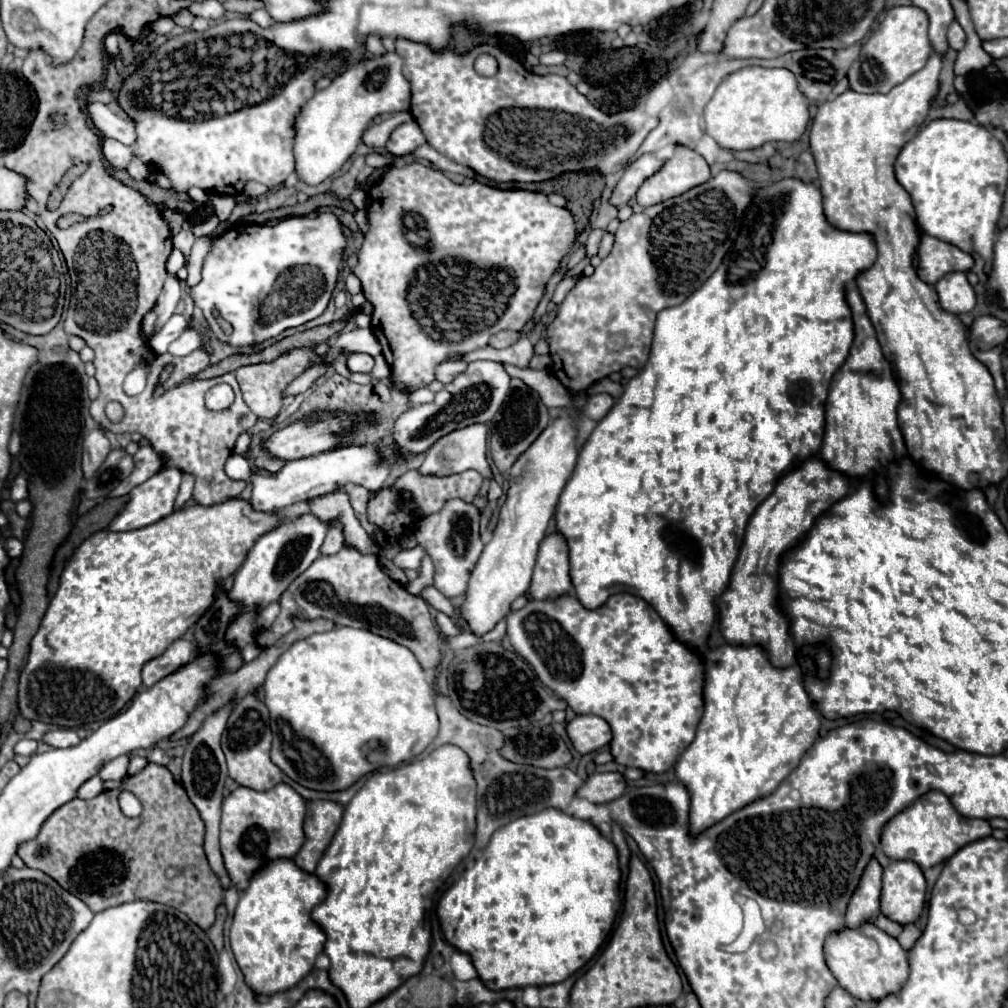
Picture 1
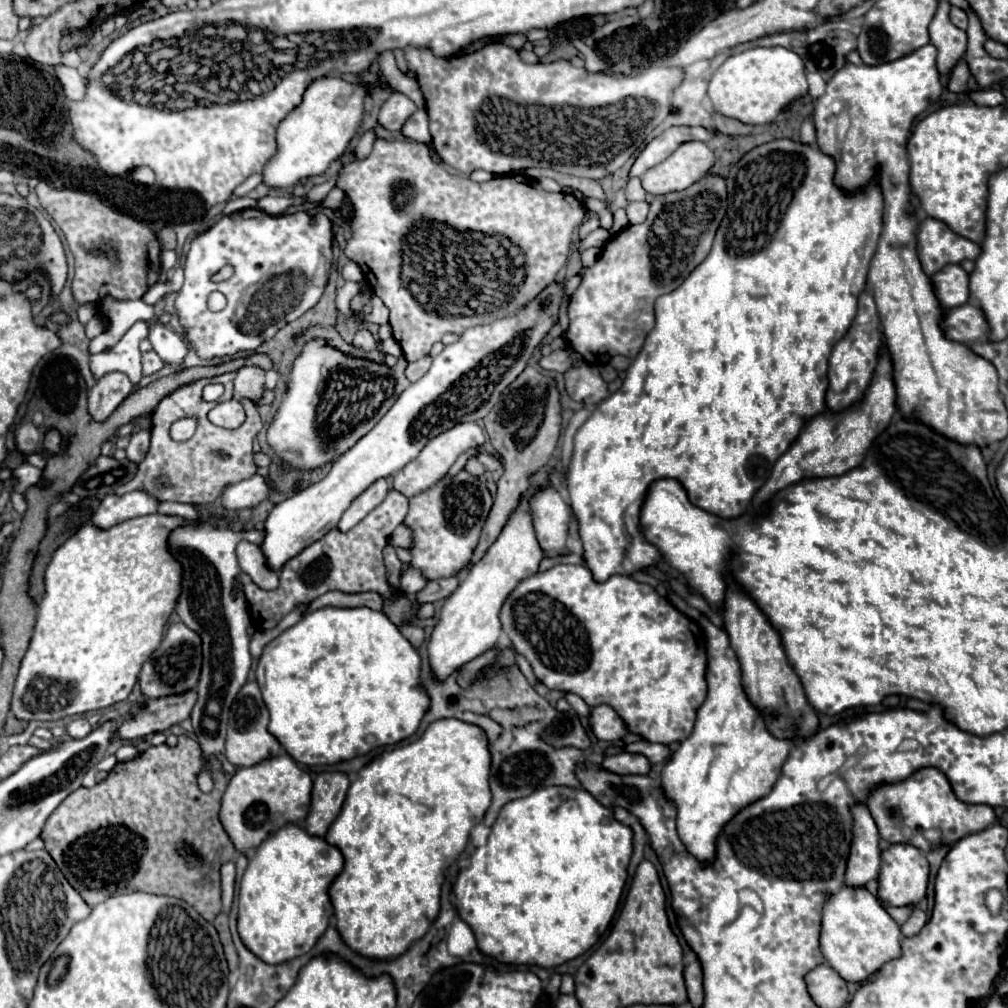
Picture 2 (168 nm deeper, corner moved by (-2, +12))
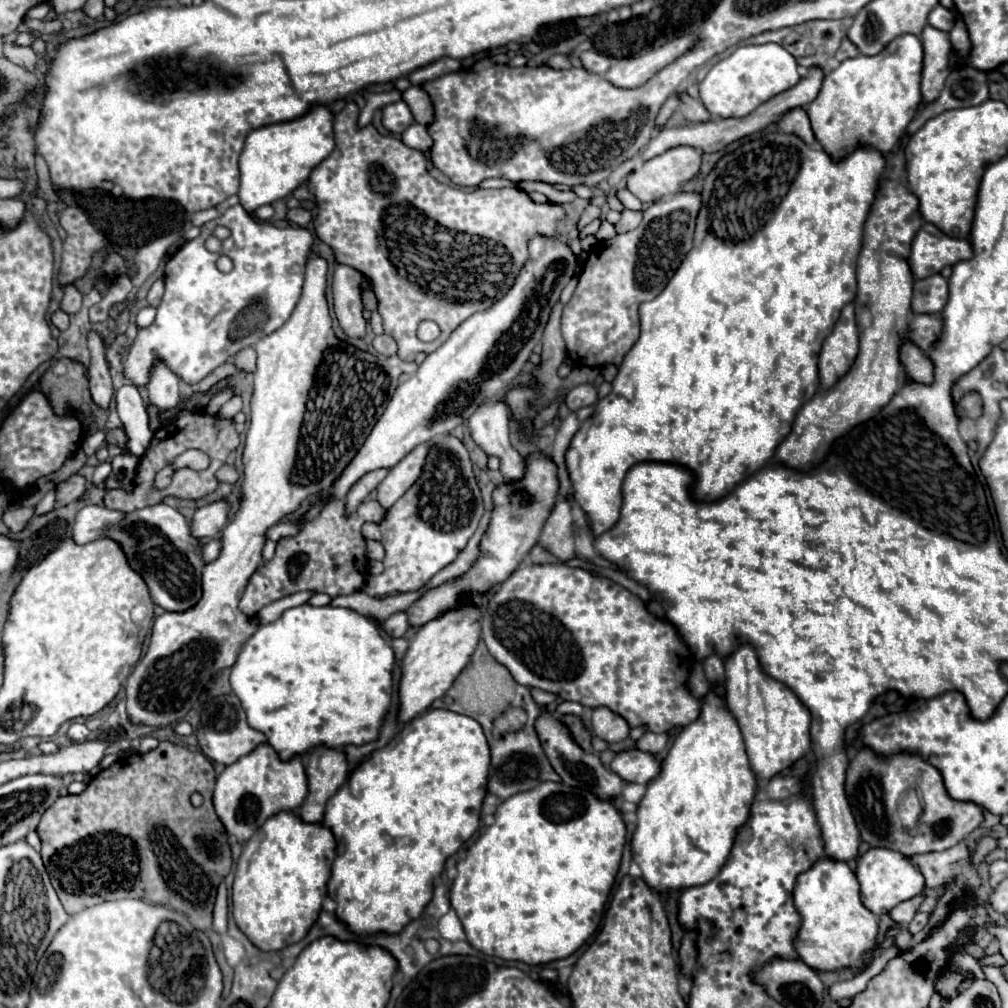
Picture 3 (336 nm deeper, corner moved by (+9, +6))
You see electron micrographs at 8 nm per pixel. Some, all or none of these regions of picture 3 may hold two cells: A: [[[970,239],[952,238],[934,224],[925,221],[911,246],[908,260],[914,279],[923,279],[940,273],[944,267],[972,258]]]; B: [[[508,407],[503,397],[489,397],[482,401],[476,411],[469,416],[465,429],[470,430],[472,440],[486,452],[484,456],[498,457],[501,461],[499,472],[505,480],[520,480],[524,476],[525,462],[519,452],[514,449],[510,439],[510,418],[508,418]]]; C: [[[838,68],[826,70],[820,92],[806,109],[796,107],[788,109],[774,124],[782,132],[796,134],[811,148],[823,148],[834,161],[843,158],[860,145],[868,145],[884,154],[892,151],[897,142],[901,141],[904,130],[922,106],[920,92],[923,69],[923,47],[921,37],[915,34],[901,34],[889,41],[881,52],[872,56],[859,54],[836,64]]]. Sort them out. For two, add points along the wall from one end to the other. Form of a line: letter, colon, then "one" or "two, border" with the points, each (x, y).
A: one
B: one
C: two, border (806, 109), (811, 129), (820, 147)

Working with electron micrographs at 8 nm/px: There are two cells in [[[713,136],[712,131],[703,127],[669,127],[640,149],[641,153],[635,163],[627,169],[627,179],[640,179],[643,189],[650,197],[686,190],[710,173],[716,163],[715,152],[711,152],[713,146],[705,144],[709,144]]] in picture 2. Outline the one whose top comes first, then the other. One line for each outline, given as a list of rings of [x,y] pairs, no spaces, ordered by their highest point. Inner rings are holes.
[[[669,127],[640,149],[641,153],[635,163],[627,169],[627,179],[640,179],[647,170],[666,160],[684,142],[701,141],[709,144],[713,136],[712,131],[703,127]]]
[[[701,141],[684,142],[666,160],[653,166],[640,177],[650,197],[686,190],[704,178],[716,163],[713,146]]]

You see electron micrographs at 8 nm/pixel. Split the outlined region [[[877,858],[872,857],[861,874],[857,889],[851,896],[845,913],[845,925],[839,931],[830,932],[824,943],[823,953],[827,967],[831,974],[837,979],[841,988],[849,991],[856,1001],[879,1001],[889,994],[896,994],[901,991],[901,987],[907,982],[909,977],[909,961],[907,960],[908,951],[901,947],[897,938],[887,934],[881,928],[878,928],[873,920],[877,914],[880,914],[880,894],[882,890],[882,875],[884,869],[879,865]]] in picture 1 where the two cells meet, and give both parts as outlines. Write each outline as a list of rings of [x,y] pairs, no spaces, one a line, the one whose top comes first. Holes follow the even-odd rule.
[[[872,857],[861,874],[857,889],[851,896],[845,913],[845,925],[857,929],[863,922],[872,922],[880,914],[880,894],[884,869]]]
[[[863,922],[857,929],[849,929],[848,926],[844,926],[839,931],[830,932],[825,940],[823,953],[827,967],[837,979],[838,985],[849,991],[856,1001],[877,1002],[889,994],[896,994],[901,991],[901,987],[905,985],[909,977],[908,951],[901,947],[897,938],[887,934],[872,922]]]

